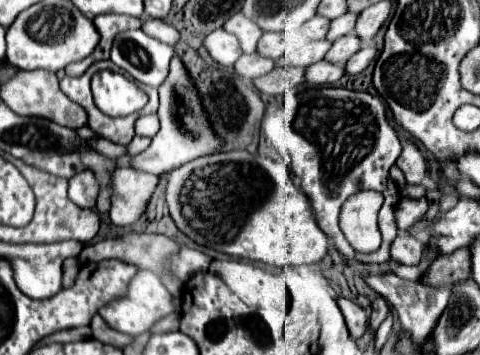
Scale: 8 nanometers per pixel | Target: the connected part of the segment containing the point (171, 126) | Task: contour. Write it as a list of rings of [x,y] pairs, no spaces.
[[[173,56],[173,60],[171,60],[171,70],[169,70],[167,80],[159,86],[159,98],[161,98],[161,106],[159,106],[161,128],[155,134],[155,138],[151,140],[149,148],[131,158],[131,168],[159,176],[159,174],[179,168],[181,164],[191,162],[199,156],[213,154],[221,148],[221,140],[215,136],[215,132],[211,132],[207,114],[203,112],[201,100],[197,96],[197,90],[189,78],[185,66],[181,64],[181,60],[177,56]]]

